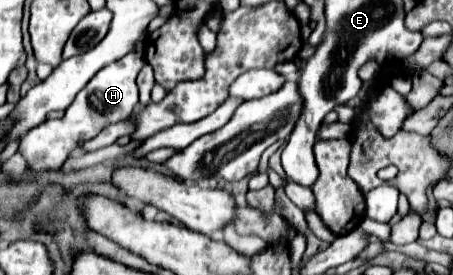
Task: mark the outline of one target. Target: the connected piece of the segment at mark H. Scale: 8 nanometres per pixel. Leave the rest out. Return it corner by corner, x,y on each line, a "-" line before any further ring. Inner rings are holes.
143,52
127,54
125,58
105,66
103,70
99,70
97,78
91,78
91,82
77,94
77,98
65,110
65,116
61,120
45,120
41,126
29,130
19,146
19,152
27,160
27,166
33,170
59,168
73,150
77,150
83,142
95,138
105,126
129,118
139,102
135,78
143,66
145,66

